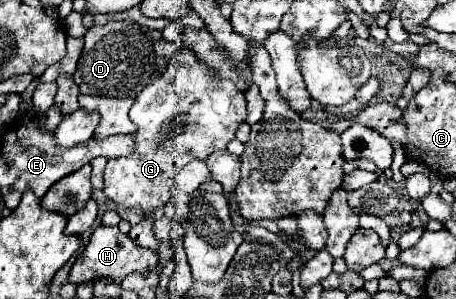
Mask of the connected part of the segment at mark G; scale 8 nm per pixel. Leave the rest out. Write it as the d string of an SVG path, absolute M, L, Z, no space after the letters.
M182 47L170 59L164 75L136 97L130 119L138 125L136 147L128 157L108 159L102 191L118 205L150 211L168 203L180 169L194 159L206 161L210 153L226 149L240 123L246 121L246 97L232 81L208 77L206 63Z

